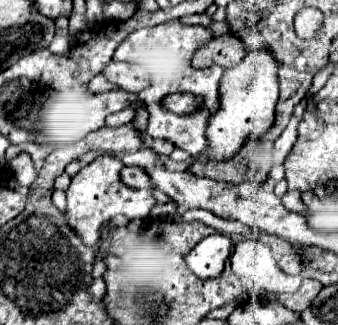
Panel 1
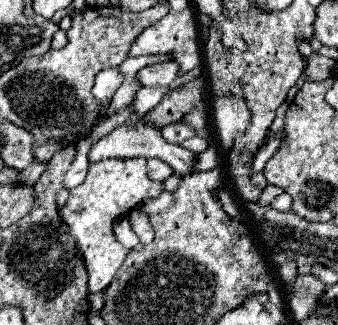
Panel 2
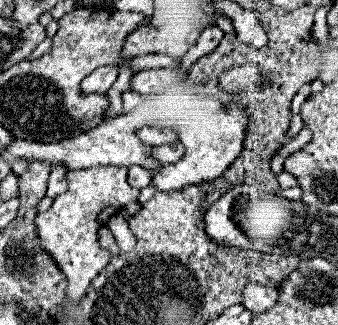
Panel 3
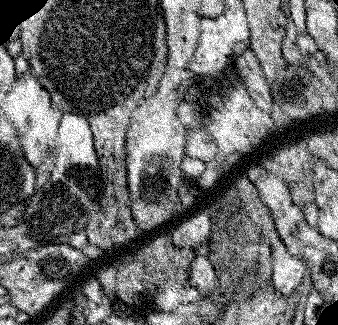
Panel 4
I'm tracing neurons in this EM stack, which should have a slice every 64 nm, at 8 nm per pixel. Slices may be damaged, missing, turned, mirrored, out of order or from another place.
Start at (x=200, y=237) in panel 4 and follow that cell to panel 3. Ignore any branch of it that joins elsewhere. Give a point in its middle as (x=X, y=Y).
(x=155, y=81)

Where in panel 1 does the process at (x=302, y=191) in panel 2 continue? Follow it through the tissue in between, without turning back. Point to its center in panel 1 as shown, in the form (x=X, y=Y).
(x=336, y=155)

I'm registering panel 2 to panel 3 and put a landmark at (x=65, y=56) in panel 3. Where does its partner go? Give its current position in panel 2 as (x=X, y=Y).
(x=75, y=52)

